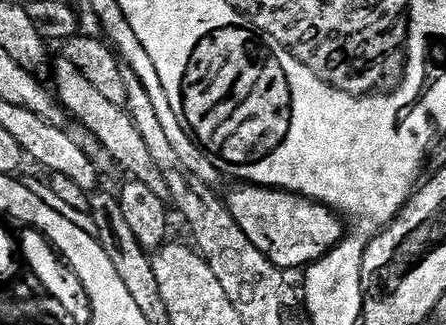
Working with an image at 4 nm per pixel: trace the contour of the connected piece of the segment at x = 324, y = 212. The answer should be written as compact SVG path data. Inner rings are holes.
M234 184L230 195L225 195L224 201L232 212L232 220L240 224L240 229L260 252L268 256L272 264L282 267L283 271L290 272L293 266L305 268L323 258L342 241L344 237L344 222L329 206L323 206L312 198L303 198L300 194L288 190L280 190L265 184Z

